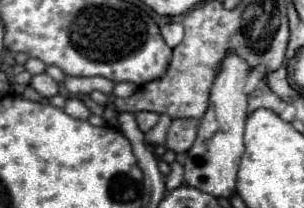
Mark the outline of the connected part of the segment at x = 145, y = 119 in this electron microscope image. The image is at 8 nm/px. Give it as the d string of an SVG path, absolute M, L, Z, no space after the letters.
M141 111L141 113L137 113L135 115L135 119L137 119L137 125L139 125L139 129L143 131L143 133L147 133L157 121L159 121L159 115L157 113L147 113L147 111Z

